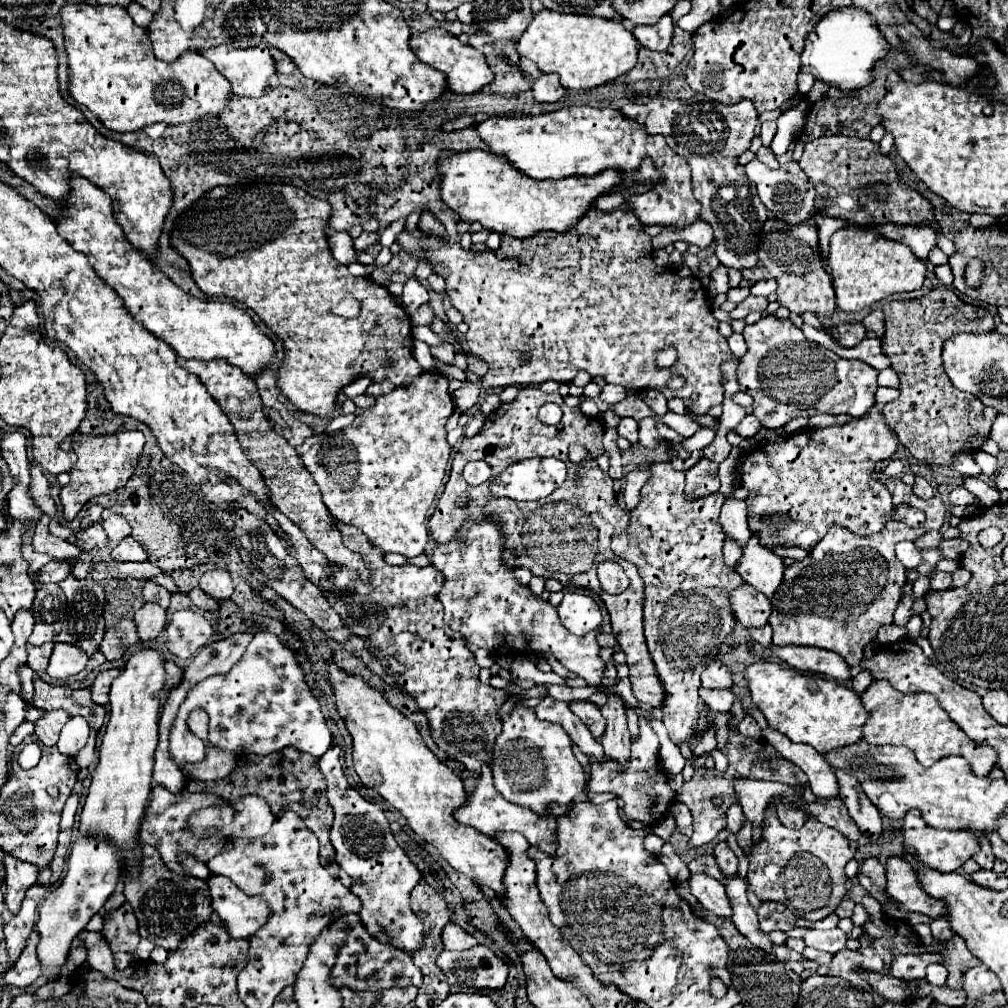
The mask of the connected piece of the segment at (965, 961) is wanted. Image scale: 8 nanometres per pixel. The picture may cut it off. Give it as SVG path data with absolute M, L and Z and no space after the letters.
M955 935L953 939L949 939L945 943L947 947L941 949L941 953L945 953L945 961L943 965L947 967L949 971L949 977L947 977L947 985L953 987L953 989L959 989L961 987L961 977L967 969L979 965L979 959L975 959L975 955L971 955L971 951L967 949L965 941Z

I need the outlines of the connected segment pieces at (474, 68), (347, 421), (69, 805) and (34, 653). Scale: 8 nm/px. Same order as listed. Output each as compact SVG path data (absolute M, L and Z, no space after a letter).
M429 29L425 33L417 33L411 37L409 45L411 45L413 53L419 57L419 61L423 61L429 67L435 67L437 71L447 75L449 89L455 93L477 93L493 81L493 71L487 65L485 57L471 45L461 43L459 37L447 33L445 29Z
M347 413L347 415L337 415L337 417L333 417L333 419L329 421L329 425L327 425L327 431L345 429L345 427L349 427L353 421L355 421L355 415L353 415L353 413Z
M71 793L71 797L65 801L65 807L63 807L63 813L65 813L65 823L67 827L71 827L71 817L73 813L77 813L77 807L79 807L79 795L77 793Z
M45 643L45 645L27 645L27 653L29 653L29 659L27 659L27 665L35 671L35 673L41 673L47 669L47 663L49 663L49 657L51 657L51 649L53 649L53 643Z

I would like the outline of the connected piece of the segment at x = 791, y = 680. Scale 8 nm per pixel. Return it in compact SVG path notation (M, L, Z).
M769 661L747 665L745 681L753 705L765 715L769 727L787 735L791 741L807 743L815 751L827 753L861 739L861 727L869 715L863 709L859 695L845 685Z

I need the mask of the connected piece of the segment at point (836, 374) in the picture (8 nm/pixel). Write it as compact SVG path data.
M765 315L755 325L747 325L743 337L747 353L739 359L737 383L743 393L753 397L753 413L763 427L779 429L795 417L815 413L847 413L861 419L873 407L879 371L859 359L837 357L831 349L805 339L789 319Z

